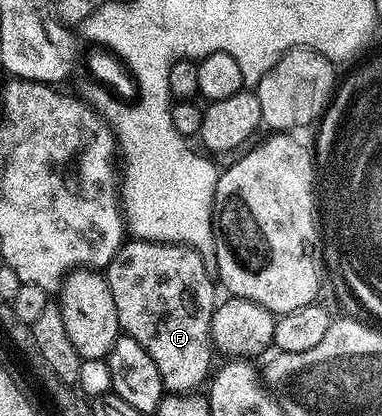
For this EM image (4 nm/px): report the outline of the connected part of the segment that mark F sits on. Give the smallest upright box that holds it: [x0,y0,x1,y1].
[106,237,218,393]

